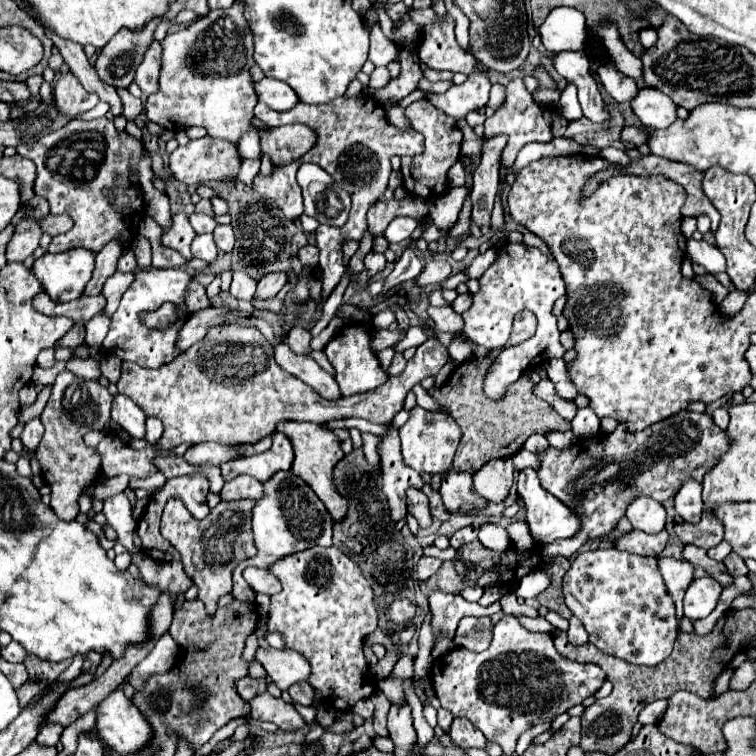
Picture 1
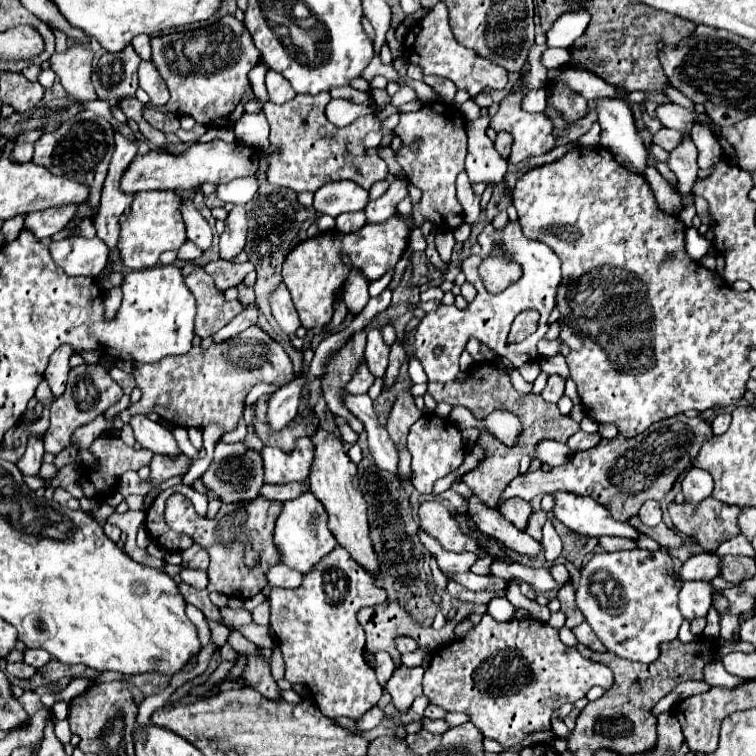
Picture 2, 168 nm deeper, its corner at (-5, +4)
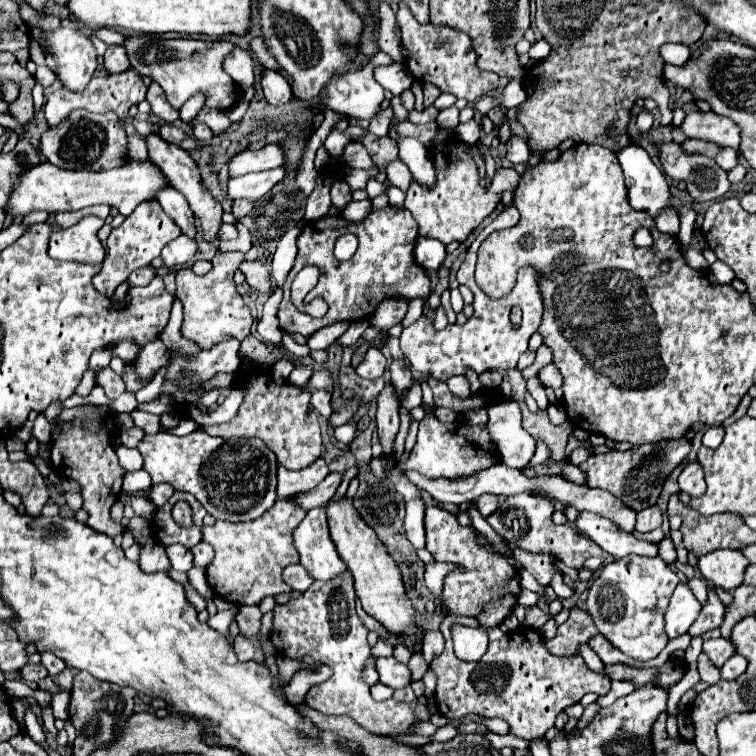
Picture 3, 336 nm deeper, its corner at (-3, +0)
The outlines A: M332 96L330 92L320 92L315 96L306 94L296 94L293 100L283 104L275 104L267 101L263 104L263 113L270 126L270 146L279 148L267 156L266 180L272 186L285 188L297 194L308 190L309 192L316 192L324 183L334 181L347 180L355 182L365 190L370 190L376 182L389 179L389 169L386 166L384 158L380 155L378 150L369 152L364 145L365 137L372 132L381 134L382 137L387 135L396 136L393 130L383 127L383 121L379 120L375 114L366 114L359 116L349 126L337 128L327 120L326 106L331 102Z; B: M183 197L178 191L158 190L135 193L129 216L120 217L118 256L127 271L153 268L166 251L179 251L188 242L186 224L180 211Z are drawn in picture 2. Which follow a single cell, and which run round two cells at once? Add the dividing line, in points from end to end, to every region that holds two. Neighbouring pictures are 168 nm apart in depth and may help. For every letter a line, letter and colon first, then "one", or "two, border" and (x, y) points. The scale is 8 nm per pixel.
A: one
B: one

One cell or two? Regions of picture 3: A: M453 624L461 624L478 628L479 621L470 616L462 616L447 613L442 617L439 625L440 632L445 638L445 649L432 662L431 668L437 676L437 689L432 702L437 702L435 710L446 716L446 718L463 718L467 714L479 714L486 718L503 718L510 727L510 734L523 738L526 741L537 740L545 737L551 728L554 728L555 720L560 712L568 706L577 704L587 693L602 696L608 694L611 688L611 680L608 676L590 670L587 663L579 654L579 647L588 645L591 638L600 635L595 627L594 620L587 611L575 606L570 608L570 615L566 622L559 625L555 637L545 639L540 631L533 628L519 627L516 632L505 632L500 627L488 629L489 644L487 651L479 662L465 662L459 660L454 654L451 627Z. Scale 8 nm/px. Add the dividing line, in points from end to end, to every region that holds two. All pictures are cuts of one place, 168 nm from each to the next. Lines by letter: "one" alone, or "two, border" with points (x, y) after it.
A: two, border (545, 639), (544, 645), (555, 655), (577, 655)

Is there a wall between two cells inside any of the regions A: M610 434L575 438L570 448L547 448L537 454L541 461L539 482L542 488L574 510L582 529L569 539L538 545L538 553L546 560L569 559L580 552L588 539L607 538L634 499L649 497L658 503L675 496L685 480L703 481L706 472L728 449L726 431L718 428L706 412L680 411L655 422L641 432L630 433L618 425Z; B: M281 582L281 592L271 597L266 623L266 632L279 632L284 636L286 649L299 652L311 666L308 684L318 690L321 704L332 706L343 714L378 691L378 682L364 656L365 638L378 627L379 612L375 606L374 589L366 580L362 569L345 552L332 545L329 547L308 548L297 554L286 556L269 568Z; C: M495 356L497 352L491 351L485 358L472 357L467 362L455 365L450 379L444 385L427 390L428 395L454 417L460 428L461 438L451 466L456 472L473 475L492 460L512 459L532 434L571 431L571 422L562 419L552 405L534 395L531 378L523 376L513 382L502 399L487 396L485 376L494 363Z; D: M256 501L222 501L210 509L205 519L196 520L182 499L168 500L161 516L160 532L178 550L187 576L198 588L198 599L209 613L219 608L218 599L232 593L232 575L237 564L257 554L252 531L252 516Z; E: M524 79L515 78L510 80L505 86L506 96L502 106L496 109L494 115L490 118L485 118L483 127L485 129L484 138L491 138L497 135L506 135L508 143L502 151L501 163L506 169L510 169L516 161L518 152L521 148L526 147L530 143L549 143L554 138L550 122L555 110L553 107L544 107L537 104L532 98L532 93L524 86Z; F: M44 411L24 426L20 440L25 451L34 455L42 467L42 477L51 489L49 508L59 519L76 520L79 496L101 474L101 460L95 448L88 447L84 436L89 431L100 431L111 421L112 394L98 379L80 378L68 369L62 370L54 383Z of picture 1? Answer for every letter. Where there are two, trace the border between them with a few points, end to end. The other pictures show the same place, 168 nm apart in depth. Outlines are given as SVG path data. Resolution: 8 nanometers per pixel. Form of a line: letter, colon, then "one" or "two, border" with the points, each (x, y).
A: one
B: one
C: one
D: one
E: one
F: two, border (39, 416), (42, 424), (42, 436), (33, 454)

